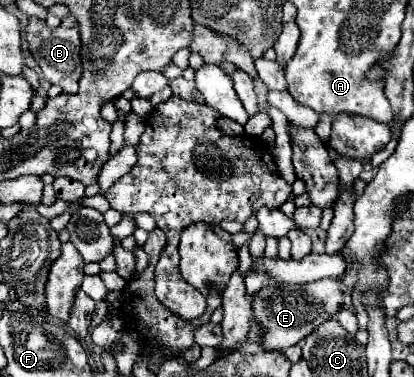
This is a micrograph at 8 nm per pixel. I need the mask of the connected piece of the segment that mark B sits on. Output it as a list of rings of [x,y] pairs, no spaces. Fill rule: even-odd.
[[[30,18],[28,26],[26,26],[26,36],[28,36],[28,44],[30,44],[30,52],[36,58],[36,62],[40,64],[44,78],[50,84],[56,84],[62,88],[62,92],[74,94],[78,90],[78,80],[82,74],[82,64],[80,64],[80,36],[76,28],[50,28],[44,20],[40,18]],[[30,30],[34,34],[30,34]]]

